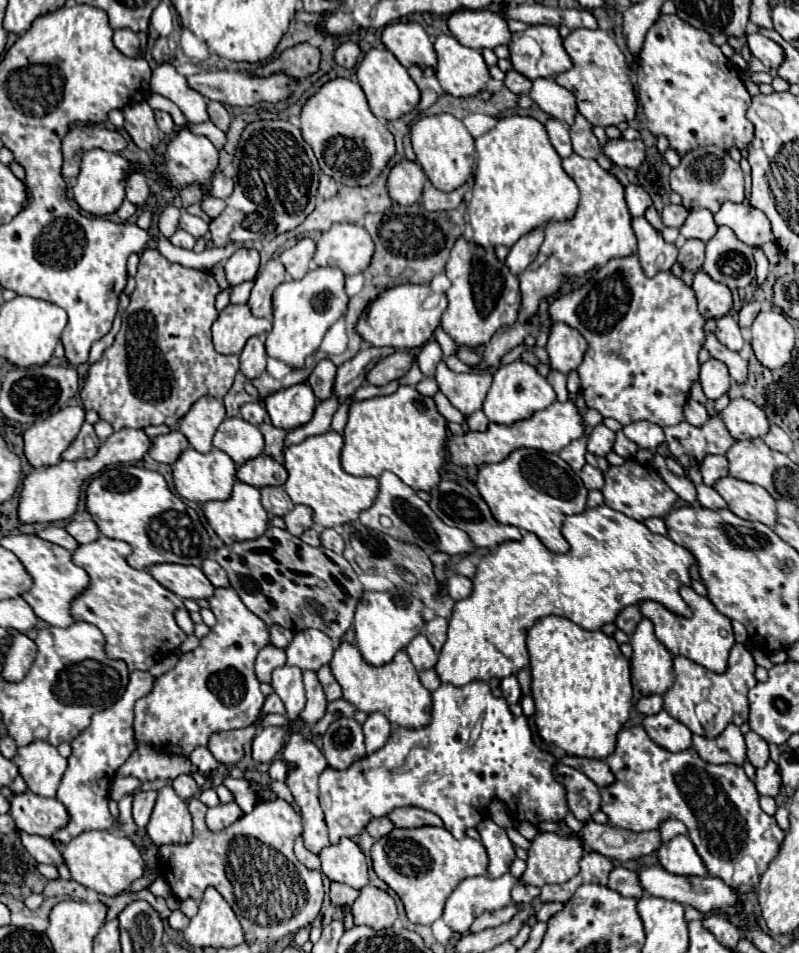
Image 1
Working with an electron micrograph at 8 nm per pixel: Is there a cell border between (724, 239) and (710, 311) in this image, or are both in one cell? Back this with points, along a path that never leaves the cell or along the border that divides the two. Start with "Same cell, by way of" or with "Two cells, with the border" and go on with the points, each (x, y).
Two cells, with the border (701, 270), (708, 273), (714, 281), (723, 283), (732, 290)

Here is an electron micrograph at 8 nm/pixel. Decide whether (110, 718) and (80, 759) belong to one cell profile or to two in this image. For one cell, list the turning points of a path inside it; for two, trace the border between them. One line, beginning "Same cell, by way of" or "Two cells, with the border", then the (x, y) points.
Same cell, by way of (98, 738)

